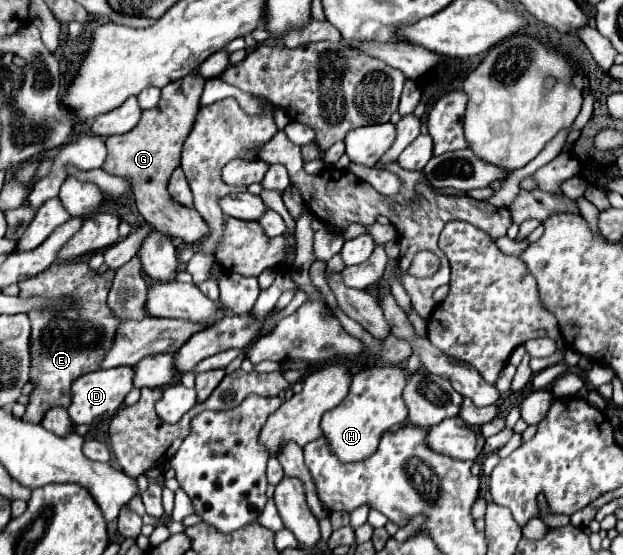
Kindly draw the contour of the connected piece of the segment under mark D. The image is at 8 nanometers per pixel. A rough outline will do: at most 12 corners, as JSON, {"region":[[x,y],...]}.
{"region":[[132,368],[84,374],[72,384],[74,424],[112,418],[132,390]]}

